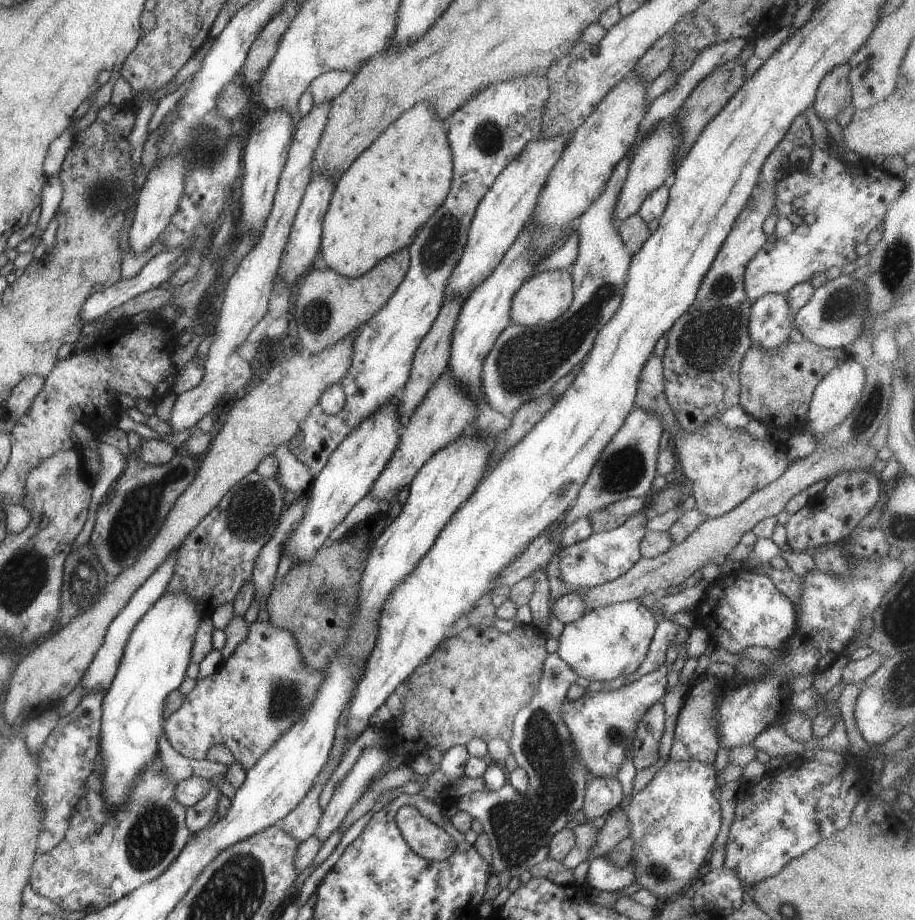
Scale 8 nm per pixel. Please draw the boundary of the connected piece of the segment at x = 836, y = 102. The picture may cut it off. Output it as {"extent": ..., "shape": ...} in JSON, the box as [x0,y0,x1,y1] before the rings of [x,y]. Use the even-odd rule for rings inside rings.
{"extent":[812,61,851,119],"shape":[[[845,61],[822,78],[812,104],[818,118],[835,119],[851,104],[850,70],[849,62]]]}

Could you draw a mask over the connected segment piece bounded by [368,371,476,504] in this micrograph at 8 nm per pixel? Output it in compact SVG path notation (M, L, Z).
M448 371L444 372L442 378L436 382L436 386L432 386L432 390L428 390L428 394L420 402L418 410L414 410L412 418L405 422L401 431L400 442L398 442L392 458L388 460L388 464L371 487L368 496L372 500L385 501L389 504L402 489L414 482L420 468L438 450L442 450L452 440L463 435L474 418L476 418L474 402L462 390L456 388L456 384L452 382Z

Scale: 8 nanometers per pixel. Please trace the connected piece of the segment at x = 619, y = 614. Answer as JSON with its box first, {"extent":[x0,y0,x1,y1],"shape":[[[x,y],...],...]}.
{"extent":[557,600,658,682],"shape":[[[630,600],[588,611],[582,618],[566,624],[557,654],[578,678],[590,682],[610,682],[634,672],[649,652],[658,621],[653,611],[639,601]]]}

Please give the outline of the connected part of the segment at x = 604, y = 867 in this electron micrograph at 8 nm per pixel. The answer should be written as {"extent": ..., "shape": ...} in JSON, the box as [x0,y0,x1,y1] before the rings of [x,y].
{"extent":[586,856,634,892],"shape":[[[600,856],[592,860],[586,874],[586,882],[592,889],[599,891],[618,892],[634,882],[633,860],[628,866],[618,868],[608,860],[608,856]]]}

